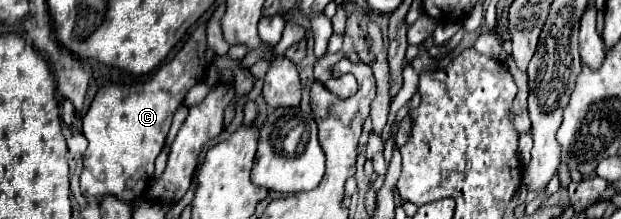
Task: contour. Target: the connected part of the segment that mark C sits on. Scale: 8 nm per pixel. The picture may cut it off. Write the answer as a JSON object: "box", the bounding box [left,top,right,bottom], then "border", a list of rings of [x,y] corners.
{"box":[80,25,206,203],"border":[[[200,25],[176,53],[176,57],[164,63],[146,83],[138,85],[106,85],[98,89],[90,109],[84,115],[84,135],[90,141],[84,153],[84,171],[80,175],[82,195],[90,201],[100,201],[106,195],[118,197],[124,203],[134,203],[146,187],[146,181],[154,175],[154,159],[166,143],[166,135],[172,123],[172,115],[190,87],[194,87],[204,75],[204,51],[206,51],[206,27]]]}

